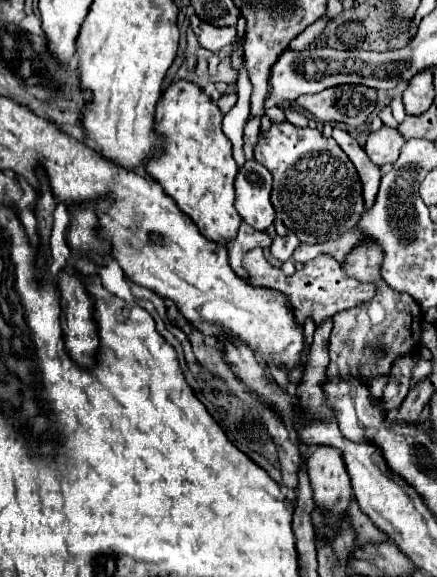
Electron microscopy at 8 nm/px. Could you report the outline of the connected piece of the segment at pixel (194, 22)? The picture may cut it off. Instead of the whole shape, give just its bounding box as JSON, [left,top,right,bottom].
[190,16,236,50]

